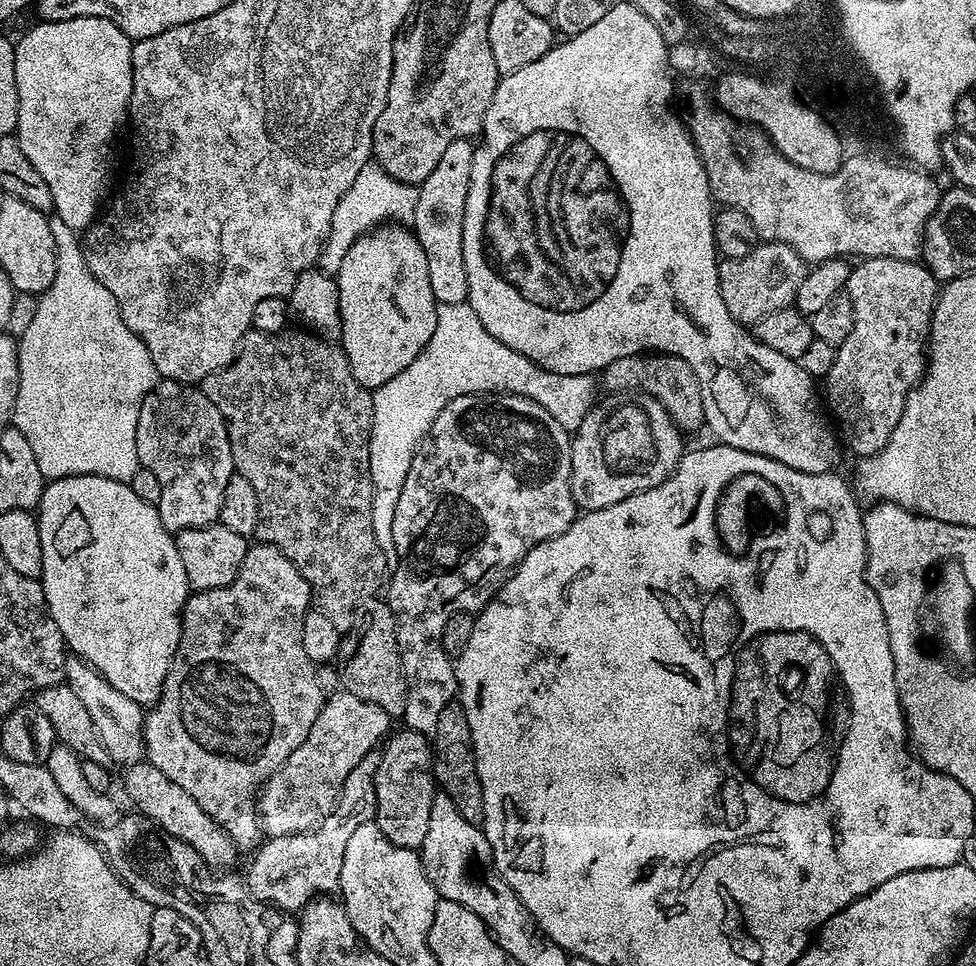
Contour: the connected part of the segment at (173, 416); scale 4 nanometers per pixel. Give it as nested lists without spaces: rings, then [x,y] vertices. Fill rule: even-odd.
[[[161,379],[156,387],[145,396],[142,410],[138,414],[138,458],[141,468],[151,470],[162,485],[162,498],[158,505],[162,526],[173,534],[191,528],[205,528],[217,523],[222,510],[222,494],[226,491],[226,482],[234,474],[230,438],[226,430],[226,422],[206,398],[199,387],[191,384],[179,384],[177,380]]]

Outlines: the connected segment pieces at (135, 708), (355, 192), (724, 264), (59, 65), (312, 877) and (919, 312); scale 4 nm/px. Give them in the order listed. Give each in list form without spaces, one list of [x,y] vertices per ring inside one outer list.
[[[72,654],[68,661],[64,663],[64,678],[78,694],[78,699],[86,706],[86,711],[90,713],[90,719],[98,730],[98,738],[102,738],[102,746],[108,752],[113,761],[117,760],[120,766],[129,764],[139,764],[145,759],[144,751],[144,717],[145,709],[138,702],[126,698],[126,694],[118,694],[94,666],[90,666],[83,658]]]
[[[369,162],[360,171],[358,178],[354,178],[350,190],[342,194],[338,206],[334,206],[330,234],[324,249],[320,251],[319,271],[335,274],[342,266],[342,258],[346,258],[346,250],[354,246],[356,237],[371,232],[377,226],[387,225],[391,216],[411,217],[416,205],[416,194],[417,189],[413,185],[390,178],[390,174],[386,174],[386,170],[382,170],[379,164]]]
[[[757,243],[746,258],[720,260],[718,286],[722,290],[722,302],[726,302],[726,310],[730,310],[739,324],[754,326],[766,314],[774,314],[774,310],[782,310],[795,301],[805,271],[805,260],[789,244]]]
[[[83,16],[58,22],[36,22],[14,44],[14,78],[18,86],[18,122],[14,135],[26,158],[34,162],[34,170],[46,178],[54,214],[62,218],[66,226],[77,230],[87,229],[105,199],[104,187],[112,172],[112,139],[128,115],[133,43],[112,20]]]
[[[380,752],[366,754],[340,791],[336,809],[322,823],[310,832],[299,832],[293,836],[274,836],[265,839],[255,849],[256,857],[248,868],[246,887],[252,897],[261,905],[273,904],[284,914],[299,913],[321,894],[339,889],[342,874],[342,858],[346,854],[346,842],[350,842],[354,830],[363,824],[371,824],[376,819],[376,771]]]
[[[864,258],[848,275],[846,294],[854,306],[854,330],[850,330],[846,342],[837,347],[834,366],[830,366],[830,374],[826,377],[826,404],[847,451],[849,448],[850,451],[857,452],[857,457],[878,454],[886,442],[890,442],[894,426],[898,426],[898,418],[902,418],[906,398],[924,379],[928,332],[932,328],[932,315],[940,289],[941,285],[932,271],[916,260]]]

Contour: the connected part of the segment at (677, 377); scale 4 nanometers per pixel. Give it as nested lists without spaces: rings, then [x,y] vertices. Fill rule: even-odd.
[[[641,354],[618,358],[602,370],[602,384],[612,394],[627,390],[629,393],[643,392],[653,396],[670,414],[670,418],[685,433],[692,432],[704,424],[704,407],[700,397],[700,383],[696,380],[694,370],[682,358],[667,354]],[[604,376],[604,380],[603,380]]]

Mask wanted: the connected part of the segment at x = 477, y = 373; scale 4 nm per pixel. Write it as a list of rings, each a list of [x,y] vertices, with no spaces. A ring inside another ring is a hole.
[[[466,302],[463,304],[441,304],[436,309],[436,325],[434,326],[434,334],[430,338],[430,342],[426,342],[426,346],[418,354],[418,358],[414,358],[414,362],[410,362],[410,366],[406,366],[406,370],[402,370],[402,374],[398,374],[394,378],[390,378],[390,382],[386,382],[382,387],[372,392],[372,405],[374,406],[374,418],[372,419],[372,433],[370,434],[370,478],[372,479],[372,493],[374,494],[374,506],[372,507],[372,517],[374,518],[374,538],[378,538],[378,546],[382,546],[382,550],[386,554],[395,553],[394,546],[394,510],[398,507],[398,498],[402,494],[402,486],[406,486],[406,474],[410,474],[410,462],[412,455],[416,453],[420,447],[420,439],[428,433],[430,426],[434,422],[434,418],[438,418],[438,414],[450,403],[454,398],[459,396],[479,396],[481,394],[507,394],[510,396],[525,396],[534,402],[538,402],[538,406],[542,406],[542,410],[546,410],[554,417],[554,422],[558,422],[558,426],[562,426],[562,430],[566,430],[569,434],[574,434],[578,430],[578,426],[582,426],[582,418],[586,418],[586,414],[592,409],[592,405],[597,403],[596,384],[598,388],[598,380],[595,375],[575,376],[574,374],[554,374],[550,370],[546,370],[542,366],[538,366],[534,362],[530,362],[530,358],[526,358],[522,354],[518,354],[518,350],[510,350],[510,346],[502,346],[502,342],[498,342],[498,338],[494,338],[494,334],[490,334],[490,330],[486,330],[486,326],[482,326],[482,321],[478,319],[478,314],[474,314],[474,310]]]

